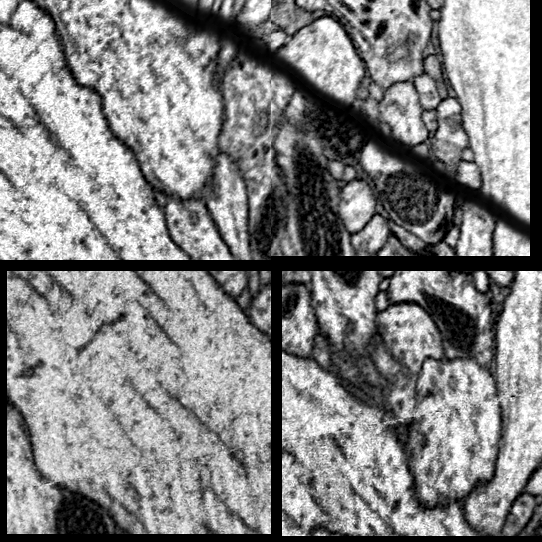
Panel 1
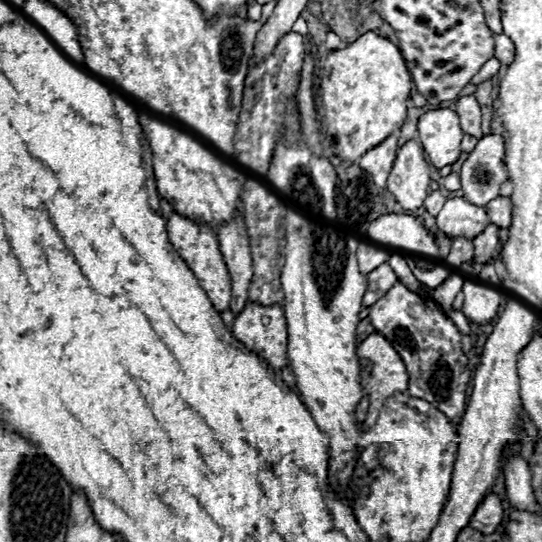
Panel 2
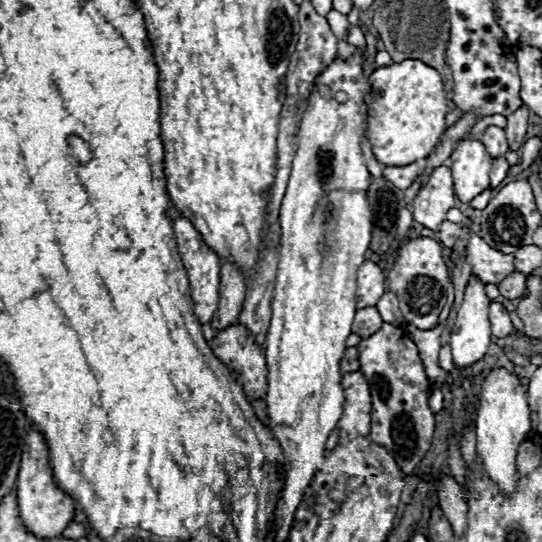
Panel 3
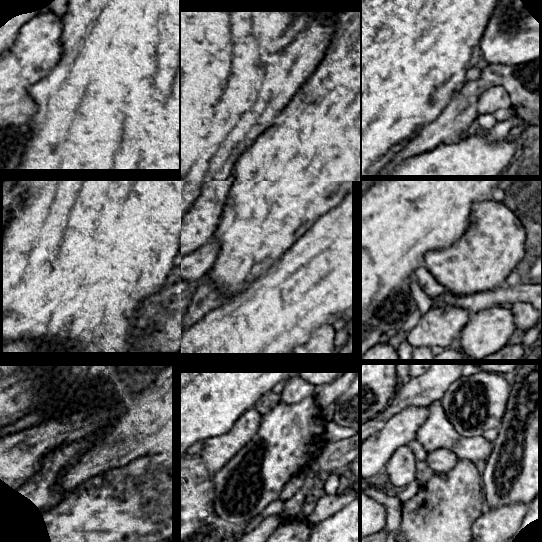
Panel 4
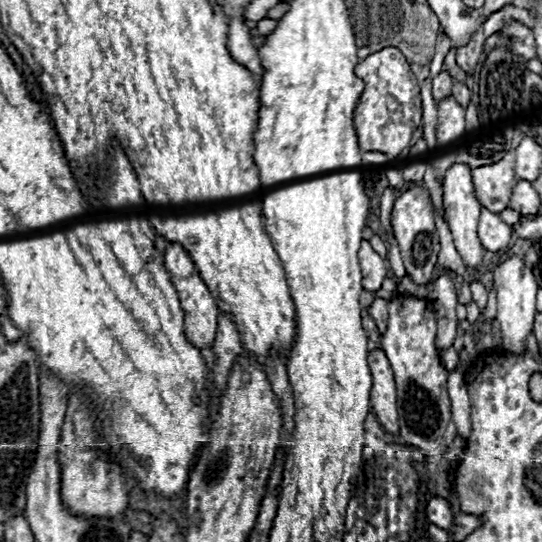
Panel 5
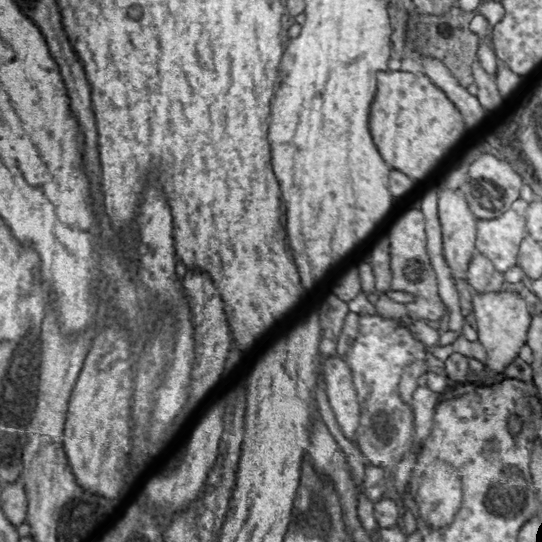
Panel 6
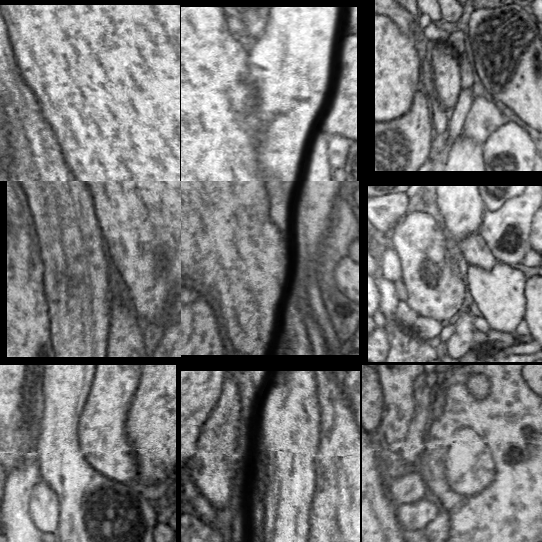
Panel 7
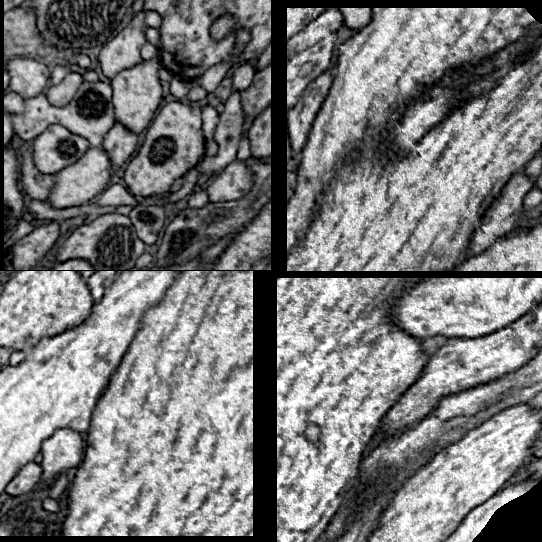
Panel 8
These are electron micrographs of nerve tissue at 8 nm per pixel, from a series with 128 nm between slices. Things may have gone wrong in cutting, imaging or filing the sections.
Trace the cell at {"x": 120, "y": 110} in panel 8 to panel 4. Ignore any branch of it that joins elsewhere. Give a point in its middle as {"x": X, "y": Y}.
{"x": 337, "y": 538}

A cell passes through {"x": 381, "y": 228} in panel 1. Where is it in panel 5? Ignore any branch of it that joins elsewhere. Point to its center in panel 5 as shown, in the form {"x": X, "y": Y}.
{"x": 379, "y": 310}

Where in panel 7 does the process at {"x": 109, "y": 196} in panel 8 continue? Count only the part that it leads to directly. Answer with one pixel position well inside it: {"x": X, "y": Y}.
{"x": 462, "y": 110}

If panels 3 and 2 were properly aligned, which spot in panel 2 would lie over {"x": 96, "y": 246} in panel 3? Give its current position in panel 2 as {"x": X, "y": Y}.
{"x": 94, "y": 267}

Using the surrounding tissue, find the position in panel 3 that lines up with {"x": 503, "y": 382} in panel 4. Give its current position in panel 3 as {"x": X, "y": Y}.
{"x": 516, "y": 184}

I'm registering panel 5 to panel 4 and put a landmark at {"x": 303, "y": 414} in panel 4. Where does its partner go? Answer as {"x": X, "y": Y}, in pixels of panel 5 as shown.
{"x": 399, "y": 307}

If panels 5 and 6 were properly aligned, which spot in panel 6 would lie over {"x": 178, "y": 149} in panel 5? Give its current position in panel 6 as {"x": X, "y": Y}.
{"x": 210, "y": 119}

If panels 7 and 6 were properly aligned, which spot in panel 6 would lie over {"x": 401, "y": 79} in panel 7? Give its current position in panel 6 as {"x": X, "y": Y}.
{"x": 442, "y": 140}

